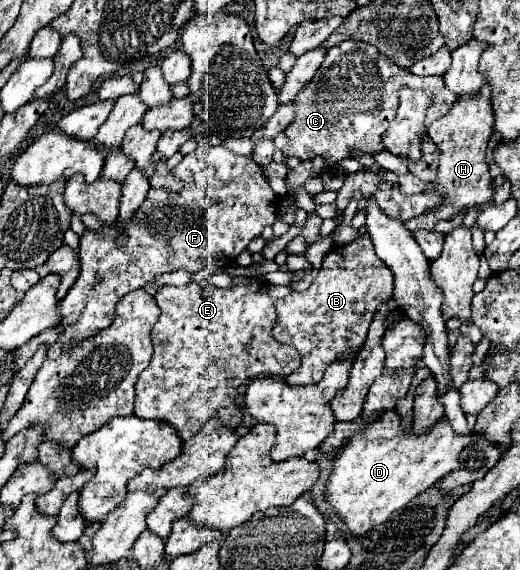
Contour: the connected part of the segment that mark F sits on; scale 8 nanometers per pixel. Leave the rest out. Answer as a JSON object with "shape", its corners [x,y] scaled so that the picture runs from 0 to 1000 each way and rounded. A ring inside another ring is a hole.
{"shape":[[[390,242],[379,251],[379,274],[365,268],[333,296],[338,312],[352,318],[352,333],[329,337],[329,333],[302,333],[290,330],[287,344],[271,358],[271,368],[256,379],[256,389],[240,396],[240,432],[225,432],[217,425],[217,411],[225,411],[225,393],[198,396],[194,404],[163,404],[156,414],[152,432],[152,453],[156,453],[156,481],[148,495],[137,502],[129,519],[113,530],[113,547],[121,554],[117,572],[125,572],[121,589],[113,593],[113,604],[125,611],[137,607],[137,600],[148,600],[152,593],[171,593],[187,586],[187,579],[206,575],[221,558],[221,537],[225,530],[263,509],[275,505],[287,491],[294,491],[306,481],[337,477],[337,474],[360,474],[360,477],[383,477],[398,470],[404,479],[423,468],[452,460],[452,453],[479,432],[487,418],[494,418],[510,396],[521,396],[533,382],[537,368],[537,347],[517,326],[517,316],[506,305],[506,295],[490,288],[483,274],[456,274],[440,267],[433,256],[402,256],[400,242]],[[190,484],[190,498],[179,505],[179,491]]]}

